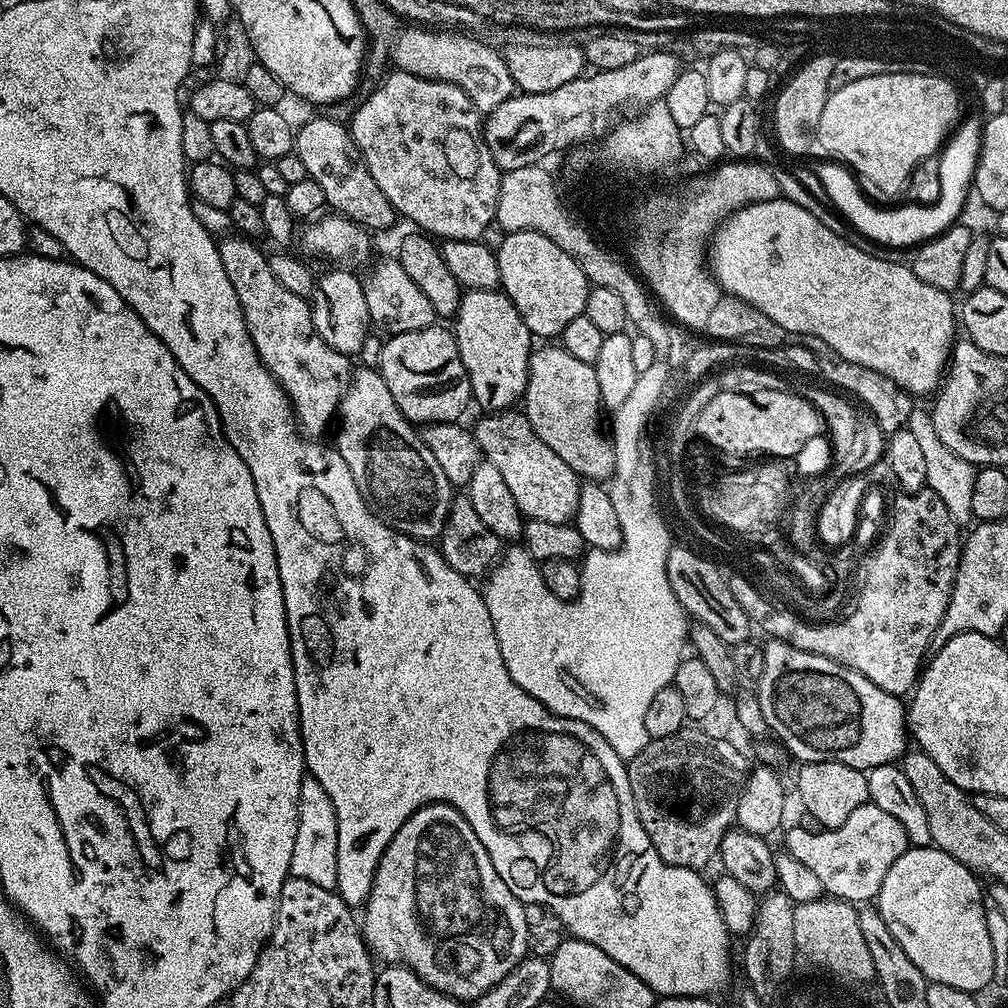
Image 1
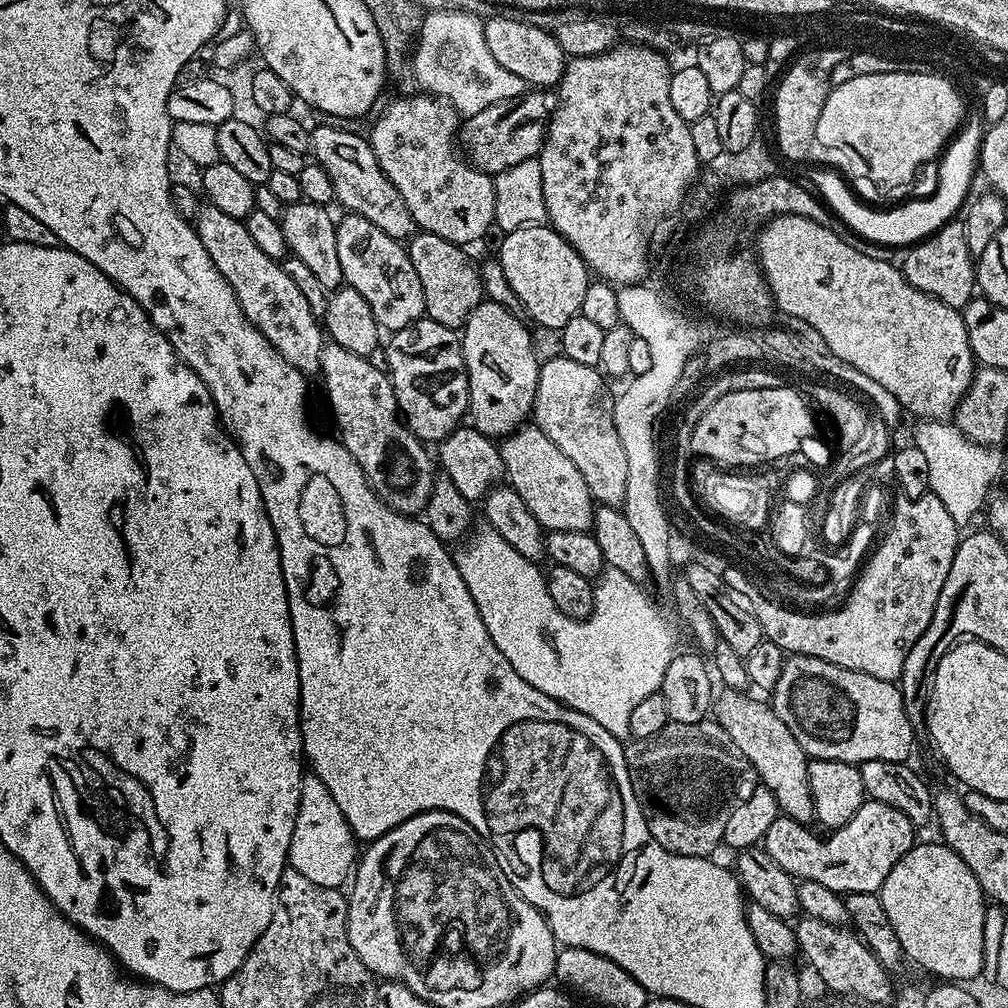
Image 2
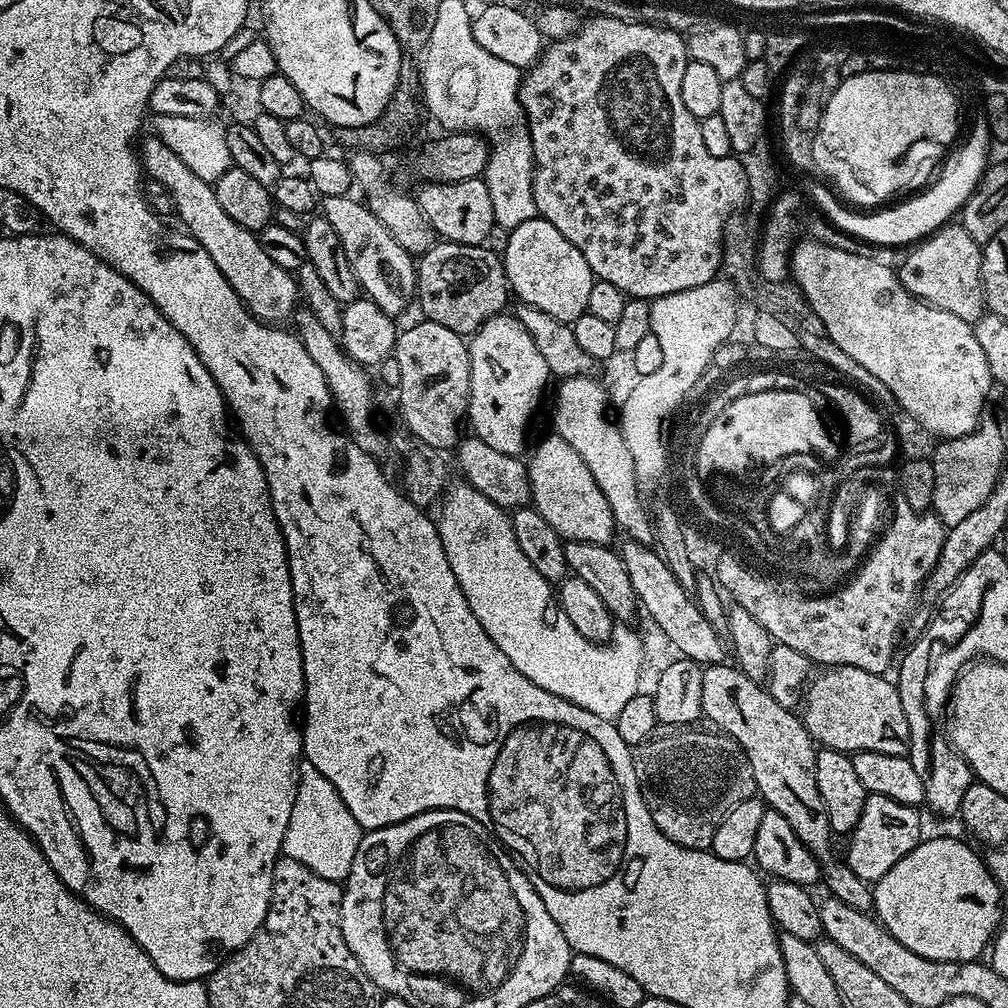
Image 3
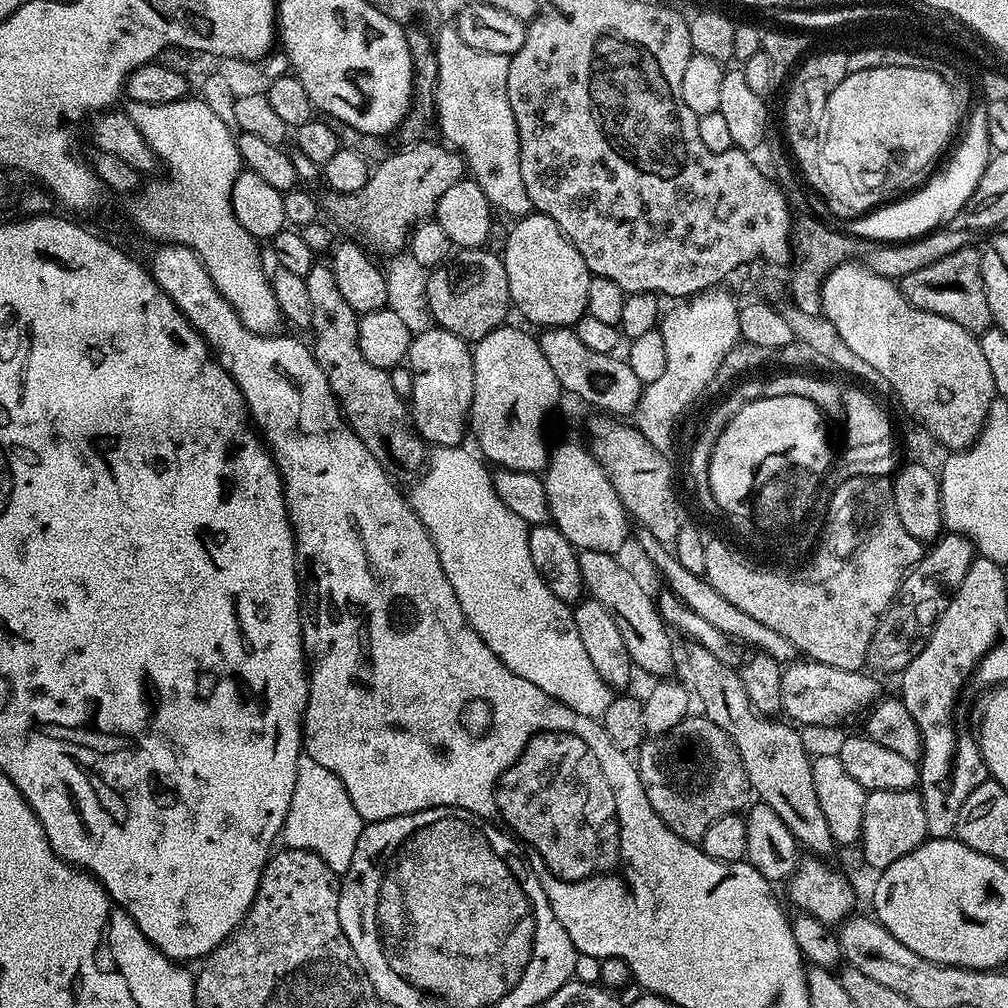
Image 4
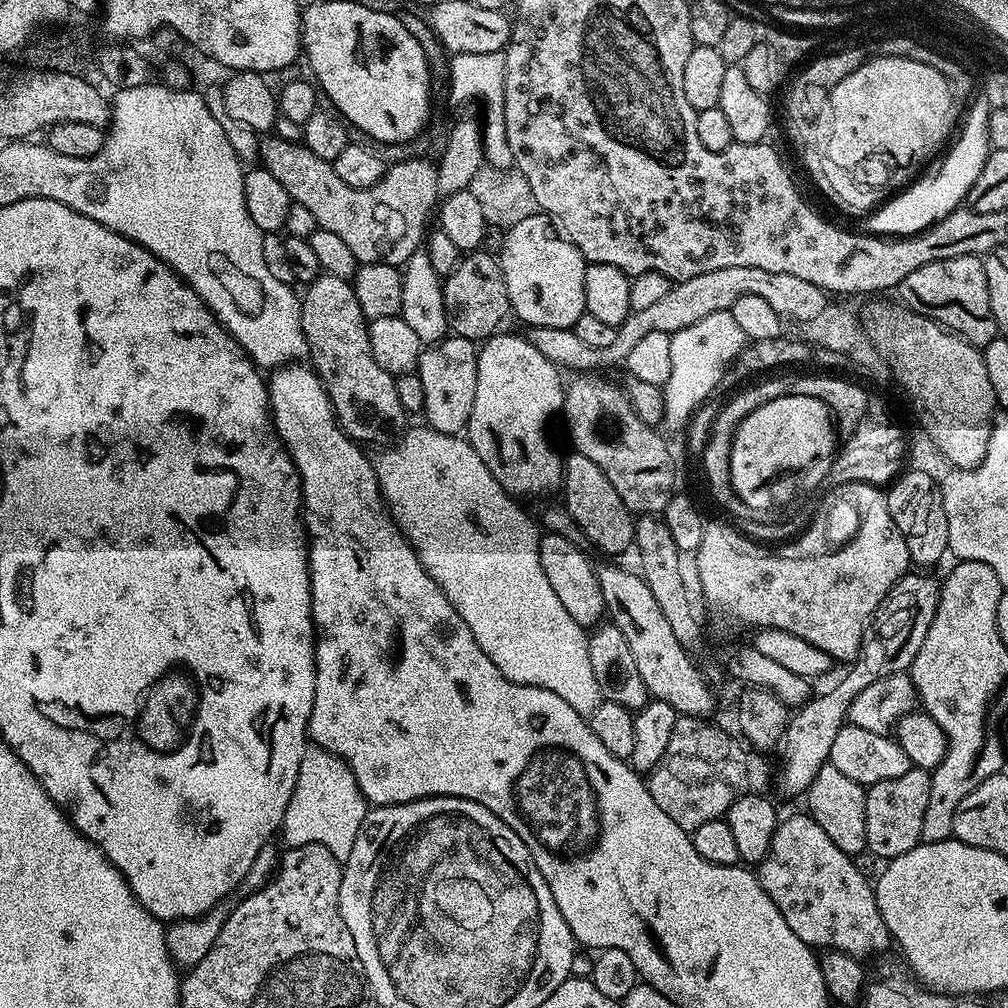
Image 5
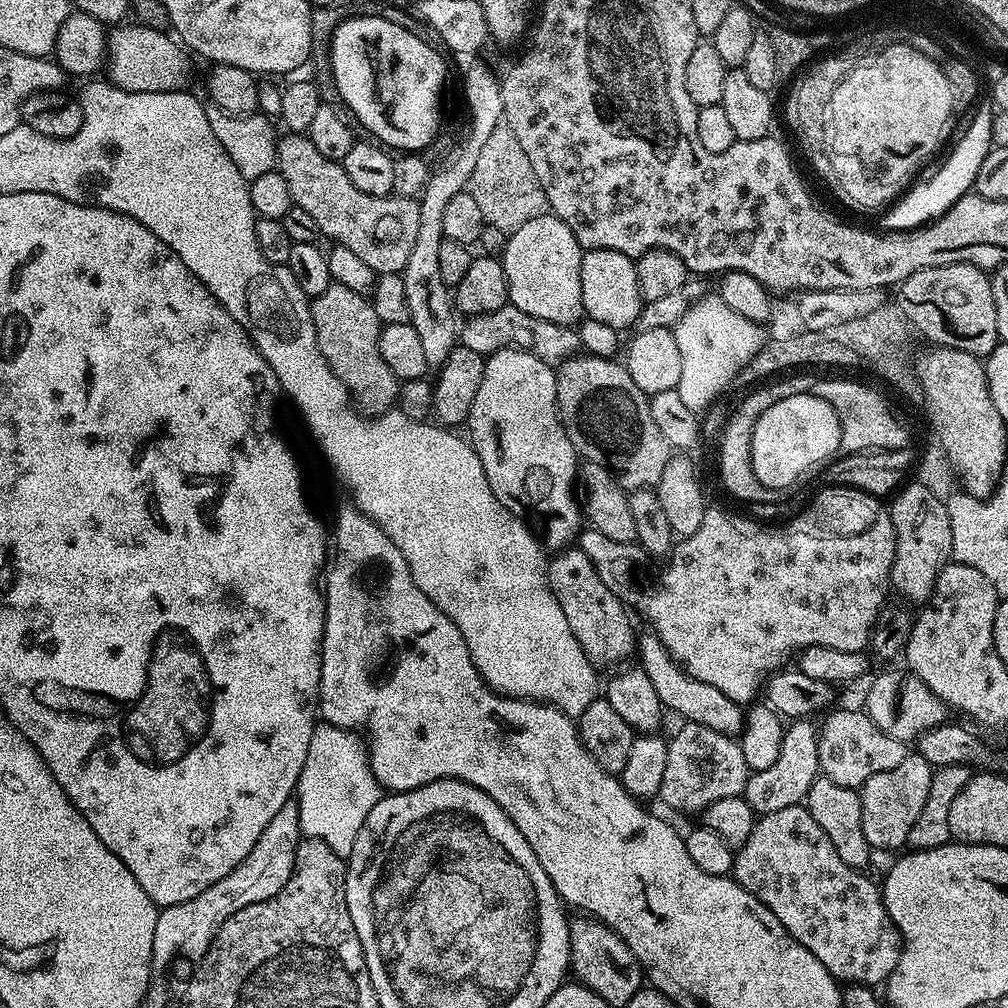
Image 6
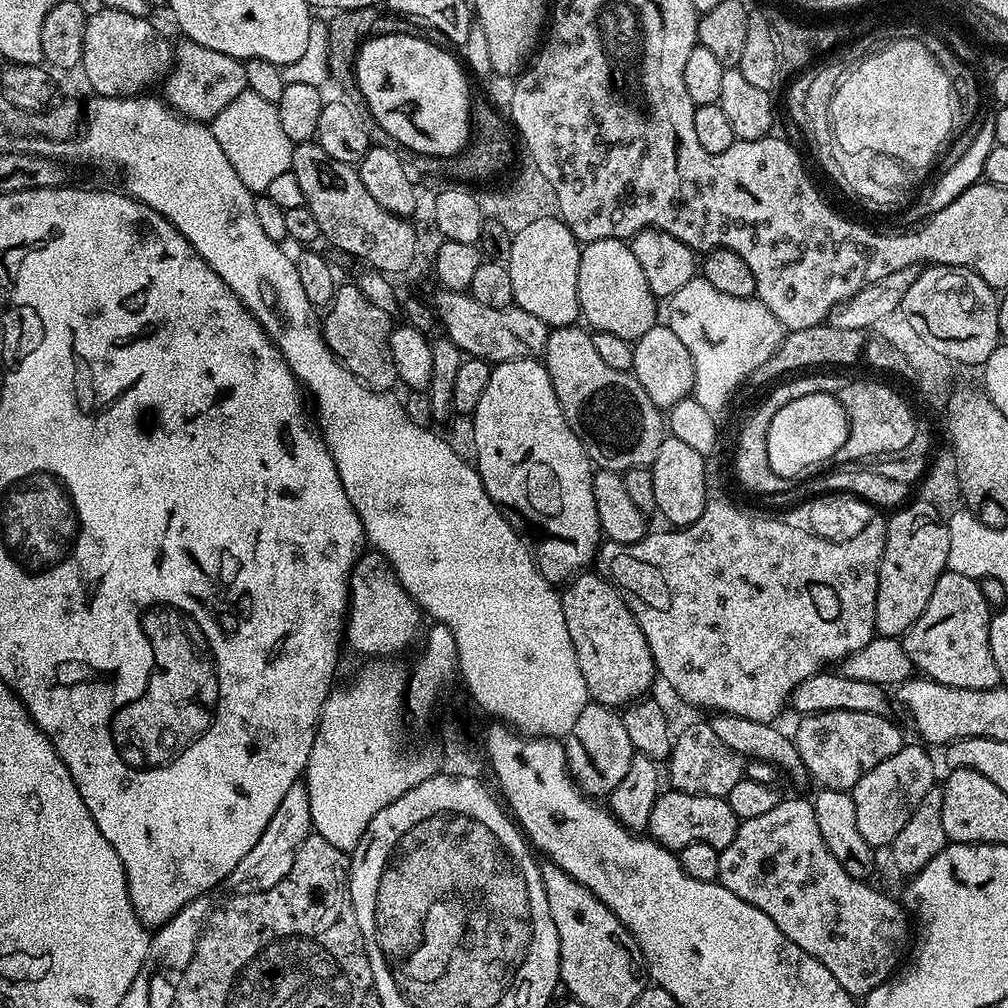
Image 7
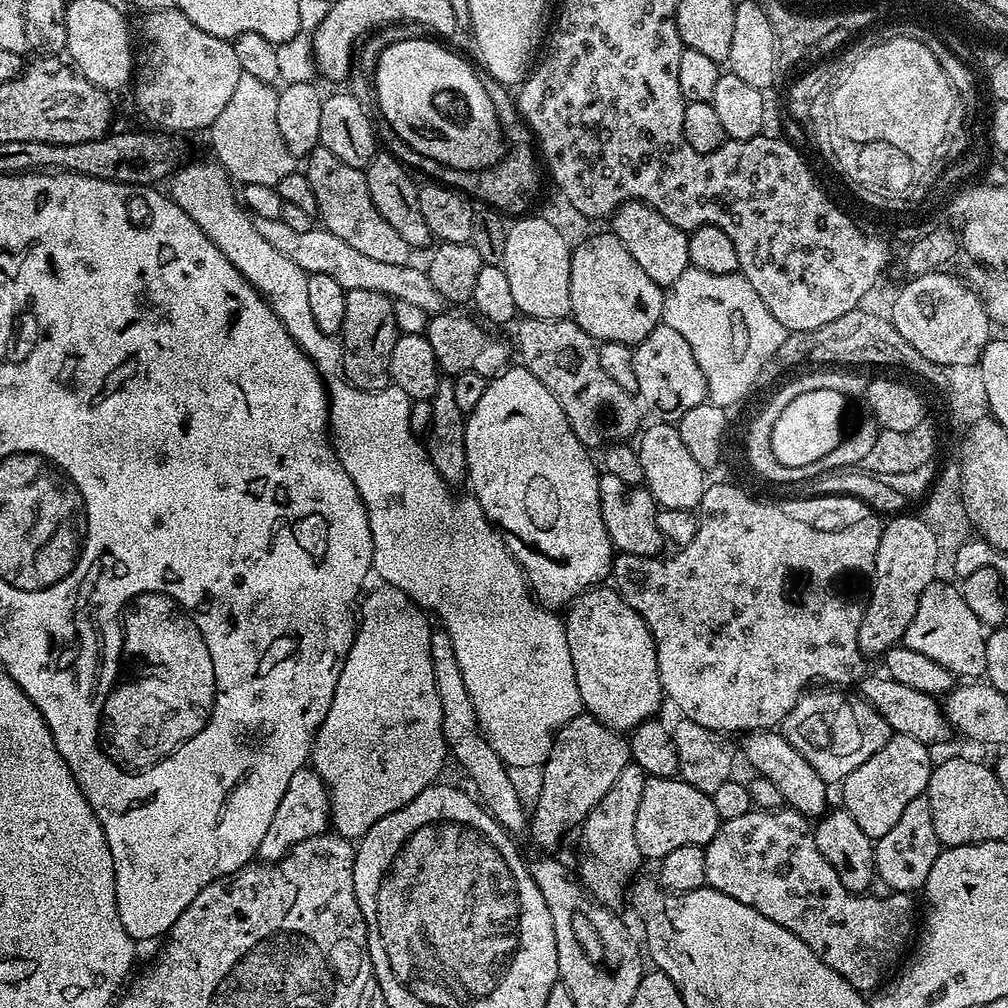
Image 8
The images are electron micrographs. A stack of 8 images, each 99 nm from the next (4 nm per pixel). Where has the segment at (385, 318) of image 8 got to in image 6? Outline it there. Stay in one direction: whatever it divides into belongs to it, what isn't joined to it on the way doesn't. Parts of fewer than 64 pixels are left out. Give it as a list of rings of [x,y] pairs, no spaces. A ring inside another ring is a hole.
[[[333,283],[322,290],[322,294],[314,297],[311,306],[318,350],[322,350],[322,358],[326,358],[330,370],[334,370],[334,374],[348,387],[353,405],[366,416],[381,416],[384,412],[393,411],[400,395],[401,381],[397,380],[394,370],[382,362],[382,354],[378,350],[382,323],[375,312],[373,301],[367,295],[354,293],[347,286]]]

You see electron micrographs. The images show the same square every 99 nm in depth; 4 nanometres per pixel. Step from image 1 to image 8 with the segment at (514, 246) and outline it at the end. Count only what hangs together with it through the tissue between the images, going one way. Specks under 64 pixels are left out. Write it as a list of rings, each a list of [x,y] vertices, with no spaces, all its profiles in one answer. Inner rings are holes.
[[[525,215],[516,218],[507,225],[506,254],[503,270],[510,281],[510,290],[514,297],[517,313],[530,318],[543,320],[563,320],[572,311],[570,306],[570,266],[572,265],[572,248],[546,222],[543,215]]]

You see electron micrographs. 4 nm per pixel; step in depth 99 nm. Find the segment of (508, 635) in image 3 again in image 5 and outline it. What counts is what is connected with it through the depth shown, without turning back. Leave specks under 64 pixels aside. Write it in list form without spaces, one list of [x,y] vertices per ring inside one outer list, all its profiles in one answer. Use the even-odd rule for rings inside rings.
[[[427,426],[411,428],[409,427],[391,447],[384,450],[389,450],[389,452],[382,453],[374,460],[376,477],[380,483],[380,494],[384,498],[384,503],[388,505],[393,520],[396,521],[407,540],[411,542],[412,548],[418,554],[418,558],[430,574],[430,578],[434,578],[434,582],[438,584],[442,594],[446,594],[446,598],[450,598],[450,606],[454,606],[454,610],[458,610],[462,622],[466,622],[466,626],[470,626],[470,634],[474,634],[474,642],[478,642],[478,646],[482,646],[486,658],[490,658],[490,662],[494,662],[494,666],[498,666],[498,670],[502,670],[502,674],[506,674],[506,678],[510,682],[550,690],[552,693],[558,694],[558,698],[570,702],[570,706],[574,706],[574,710],[581,712],[584,717],[591,717],[593,710],[600,705],[602,697],[598,690],[598,681],[594,679],[594,670],[590,667],[589,633],[581,624],[574,622],[574,618],[570,618],[570,614],[566,614],[566,606],[562,606],[562,602],[558,602],[558,597],[555,596],[554,590],[546,578],[546,573],[542,570],[542,558],[538,558],[541,533],[536,532],[537,521],[533,517],[532,521],[516,505],[519,503],[509,496],[507,490],[494,478],[494,474],[490,474],[490,470],[486,470],[486,462],[482,462],[482,458],[478,458],[478,450],[474,450],[474,446],[468,443],[463,435],[442,434]]]

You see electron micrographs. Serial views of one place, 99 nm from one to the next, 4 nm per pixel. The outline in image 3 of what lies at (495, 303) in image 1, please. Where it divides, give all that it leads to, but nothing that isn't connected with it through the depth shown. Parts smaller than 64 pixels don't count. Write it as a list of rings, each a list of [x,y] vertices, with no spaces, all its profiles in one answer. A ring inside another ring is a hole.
[[[501,314],[490,318],[476,332],[473,332],[468,345],[468,353],[470,354],[470,398],[468,399],[467,423],[472,423],[471,431],[482,442],[487,442],[489,446],[494,446],[494,450],[502,450],[502,454],[510,454],[511,456],[520,456],[523,453],[524,443],[528,440],[528,423],[532,420],[532,411],[536,408],[536,403],[540,400],[540,395],[544,392],[544,387],[550,381],[550,373],[546,362],[542,359],[542,353],[539,352],[538,346],[534,346],[534,338],[530,338],[530,334],[526,334],[526,326],[522,326],[522,322],[516,320],[515,315]]]

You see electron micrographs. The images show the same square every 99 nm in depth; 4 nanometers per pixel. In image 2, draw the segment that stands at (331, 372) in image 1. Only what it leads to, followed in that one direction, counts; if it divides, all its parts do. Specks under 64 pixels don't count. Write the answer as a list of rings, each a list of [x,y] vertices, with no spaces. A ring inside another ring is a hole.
[[[205,203],[194,221],[198,238],[202,238],[202,246],[206,246],[206,254],[210,254],[210,262],[218,266],[218,274],[230,282],[230,290],[238,298],[238,306],[250,318],[250,322],[294,366],[305,374],[319,373],[322,350],[326,343],[322,324],[310,310],[305,296],[299,292],[294,278],[286,274],[283,263],[274,258],[266,258],[262,250],[258,250],[254,238],[250,238],[250,230],[245,221],[230,218],[230,214],[222,214],[213,204]]]

